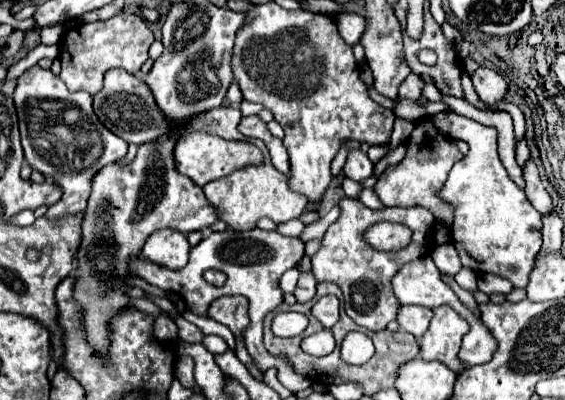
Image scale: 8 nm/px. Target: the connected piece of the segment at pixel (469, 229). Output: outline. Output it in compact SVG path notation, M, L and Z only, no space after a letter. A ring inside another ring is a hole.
M435 113L431 123L439 127L439 131L451 139L463 139L469 145L469 153L453 165L443 189L437 193L443 201L453 205L453 225L451 225L451 241L459 253L463 267L469 267L477 273L497 273L509 279L515 287L527 287L529 271L533 267L535 255L541 249L541 213L531 207L525 191L519 189L507 175L501 165L497 153L497 129L485 127L473 119L455 115L455 113Z

